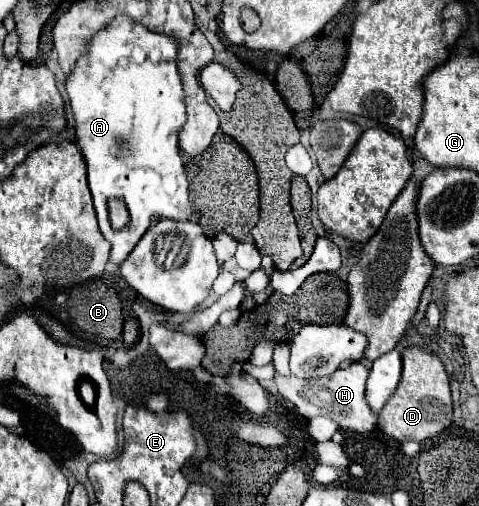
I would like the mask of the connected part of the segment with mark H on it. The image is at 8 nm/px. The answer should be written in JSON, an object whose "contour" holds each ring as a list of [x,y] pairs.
{"contour":[[[351,363],[347,369],[337,369],[329,377],[319,379],[299,379],[295,375],[281,377],[275,373],[273,381],[281,395],[285,395],[305,417],[327,415],[331,417],[341,429],[355,431],[355,433],[371,433],[377,427],[377,415],[369,409],[365,401],[365,381],[369,377],[369,369],[363,363]]]}

